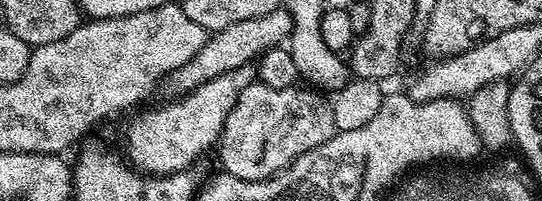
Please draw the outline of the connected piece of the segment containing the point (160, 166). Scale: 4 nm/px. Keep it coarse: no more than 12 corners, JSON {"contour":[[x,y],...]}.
{"contour":[[235,67],[134,116],[127,162],[145,175],[189,170],[219,144],[257,82]]}

